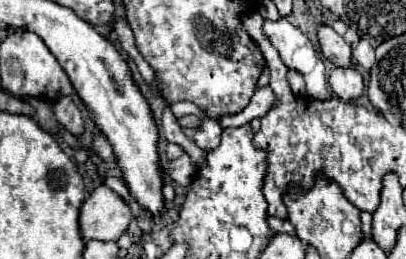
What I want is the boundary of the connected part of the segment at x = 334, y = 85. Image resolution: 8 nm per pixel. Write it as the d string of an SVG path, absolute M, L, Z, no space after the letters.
M351 67L333 69L329 75L329 85L331 85L331 91L343 101L353 101L363 93L363 77L357 69L351 69Z

